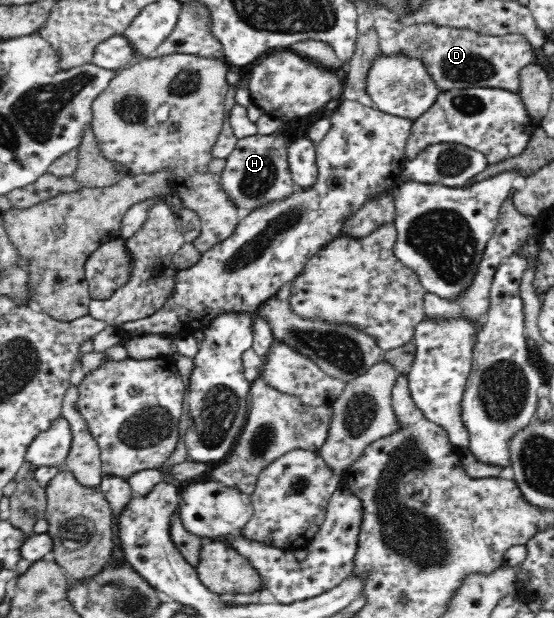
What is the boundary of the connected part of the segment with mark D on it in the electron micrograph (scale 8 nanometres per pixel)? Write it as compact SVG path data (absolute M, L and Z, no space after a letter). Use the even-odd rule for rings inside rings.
M378 16L373 27L376 28L381 53L396 55L406 53L410 57L418 57L426 66L428 73L442 89L468 89L471 87L491 87L504 89L512 93L519 93L519 73L523 67L537 63L537 56L531 43L522 34L508 34L503 36L484 35L471 29L456 29L440 27L434 24L404 24L397 20L388 20Z

